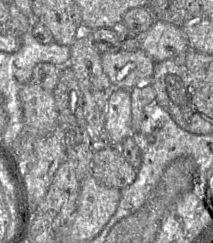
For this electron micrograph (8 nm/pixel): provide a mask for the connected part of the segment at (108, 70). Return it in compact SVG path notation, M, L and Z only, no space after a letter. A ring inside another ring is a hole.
M142 49L119 50L101 55L102 67L114 88L131 90L142 84L151 84L155 61Z

